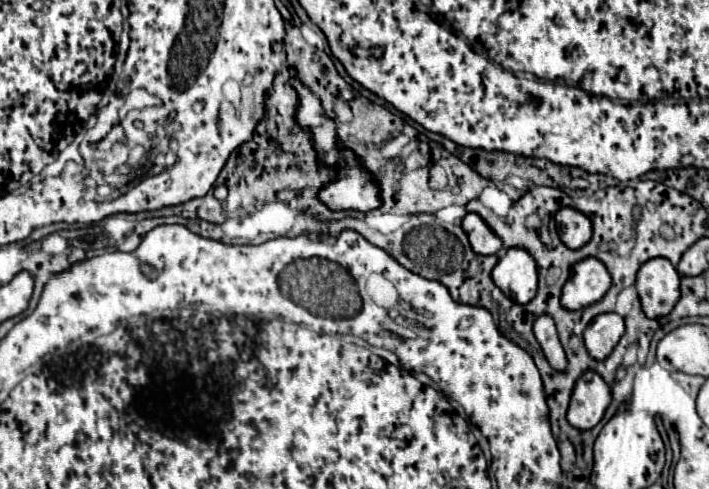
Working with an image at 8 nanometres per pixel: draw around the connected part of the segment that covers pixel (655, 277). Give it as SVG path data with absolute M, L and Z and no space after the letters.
M651 259L639 269L635 289L649 319L665 317L679 301L677 269L667 259Z

